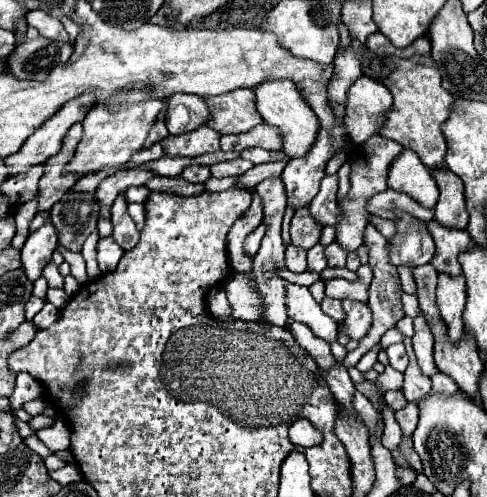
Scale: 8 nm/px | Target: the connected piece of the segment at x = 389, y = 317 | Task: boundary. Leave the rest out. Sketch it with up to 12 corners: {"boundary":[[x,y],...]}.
{"boundary":[[368,223],[374,279],[368,305],[374,315],[368,337],[340,365],[356,367],[378,337],[404,317],[402,285],[390,263],[390,243]]}

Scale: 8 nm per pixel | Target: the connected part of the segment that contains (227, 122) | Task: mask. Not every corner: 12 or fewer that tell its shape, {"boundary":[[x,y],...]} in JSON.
{"boundary":[[252,89],[208,97],[206,125],[222,135],[262,121]]}

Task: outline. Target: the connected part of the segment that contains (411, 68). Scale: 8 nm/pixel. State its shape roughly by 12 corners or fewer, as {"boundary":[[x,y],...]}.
{"boundary":[[430,55],[396,61],[382,137],[444,169],[454,97]]}

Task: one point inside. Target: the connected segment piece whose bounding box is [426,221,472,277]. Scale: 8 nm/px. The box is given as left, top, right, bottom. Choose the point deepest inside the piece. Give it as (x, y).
(449, 244)

